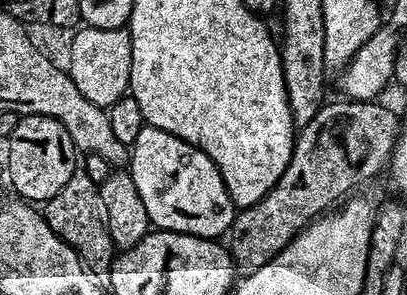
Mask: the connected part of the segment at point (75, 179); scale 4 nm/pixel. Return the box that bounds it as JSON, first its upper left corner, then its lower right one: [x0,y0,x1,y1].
[42,171,114,270]

